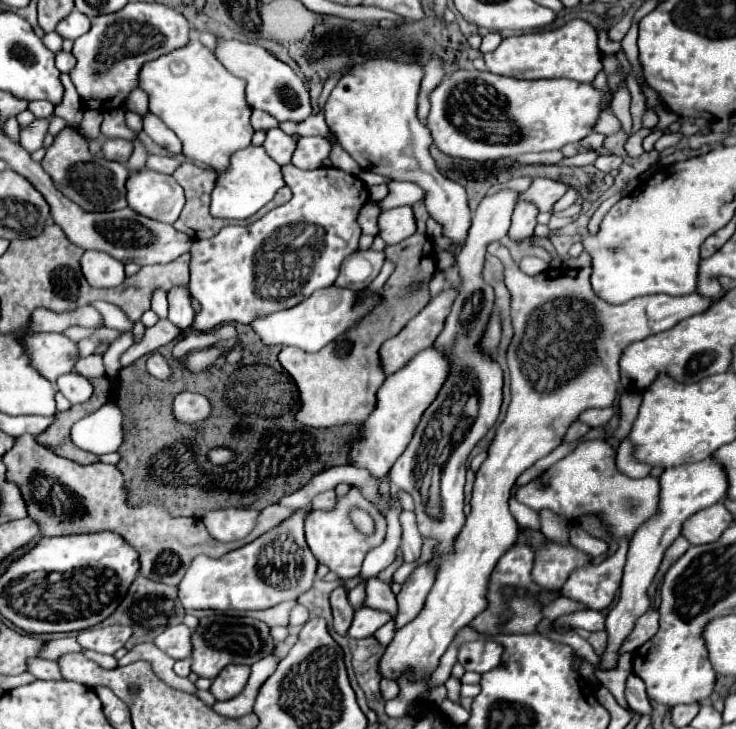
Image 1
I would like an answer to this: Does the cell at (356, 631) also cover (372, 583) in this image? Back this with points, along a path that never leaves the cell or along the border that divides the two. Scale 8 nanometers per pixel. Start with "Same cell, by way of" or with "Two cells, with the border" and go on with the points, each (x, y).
Two cells, with the border (365, 607), (374, 608), (375, 610), (380, 610), (381, 612), (387, 612), (387, 614), (391, 615), (392, 619)

